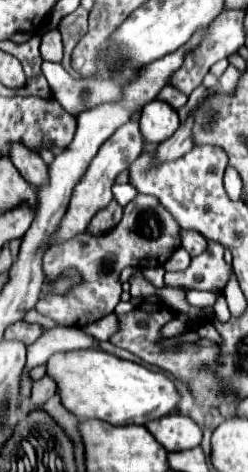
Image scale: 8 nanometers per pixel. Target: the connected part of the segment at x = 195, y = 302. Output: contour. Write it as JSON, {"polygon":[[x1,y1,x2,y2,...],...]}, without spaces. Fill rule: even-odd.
{"polygon":[[189,291,187,303,193,307,209,307,215,303,215,295,211,291]]}

